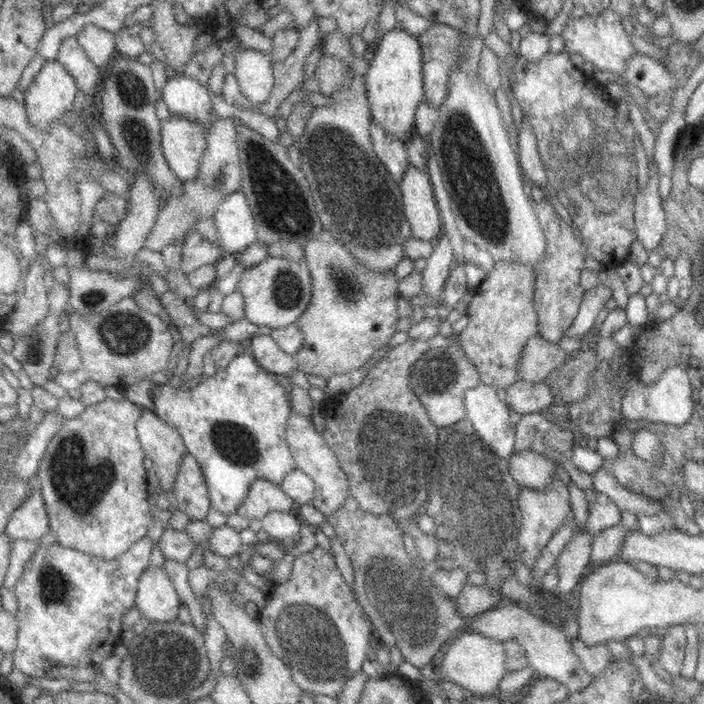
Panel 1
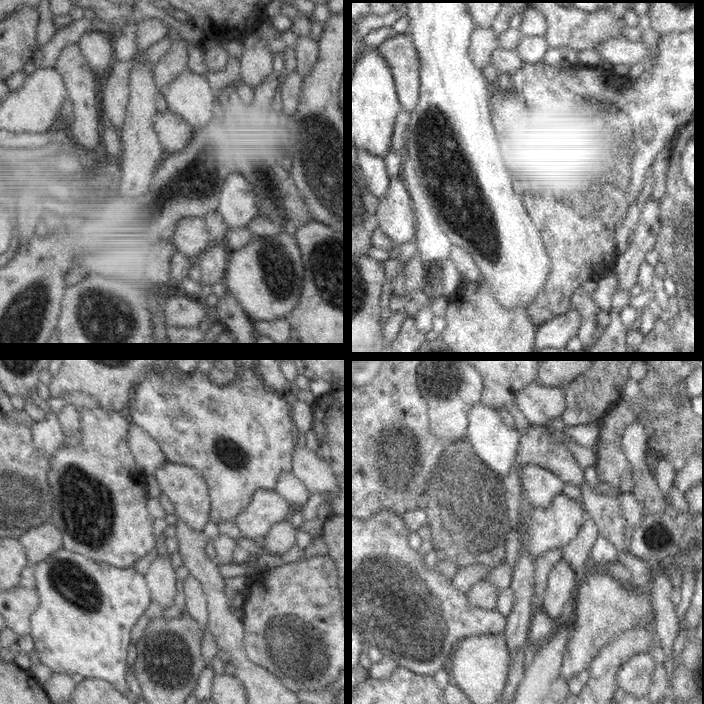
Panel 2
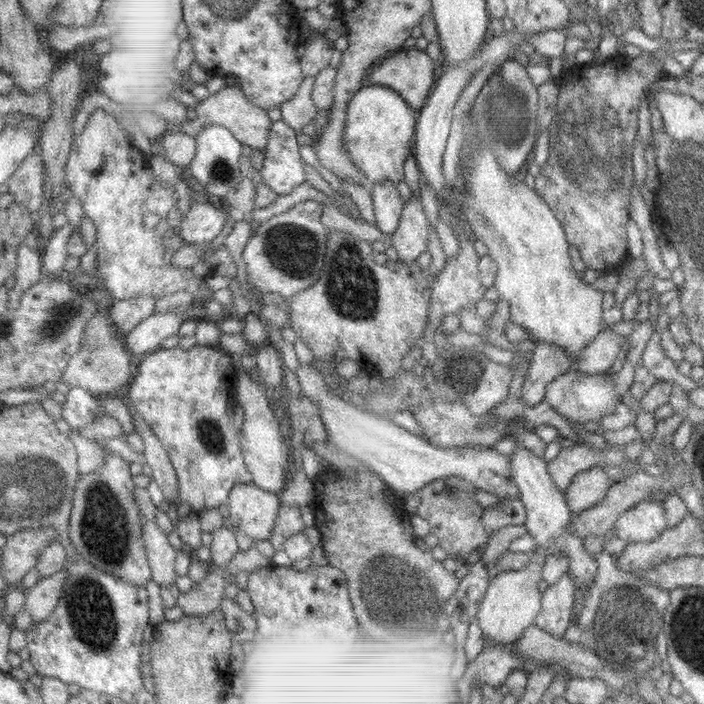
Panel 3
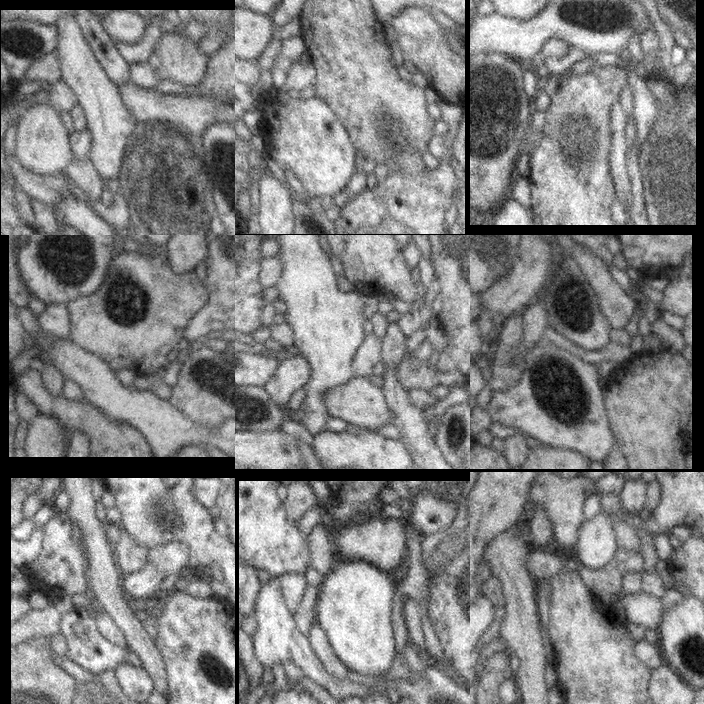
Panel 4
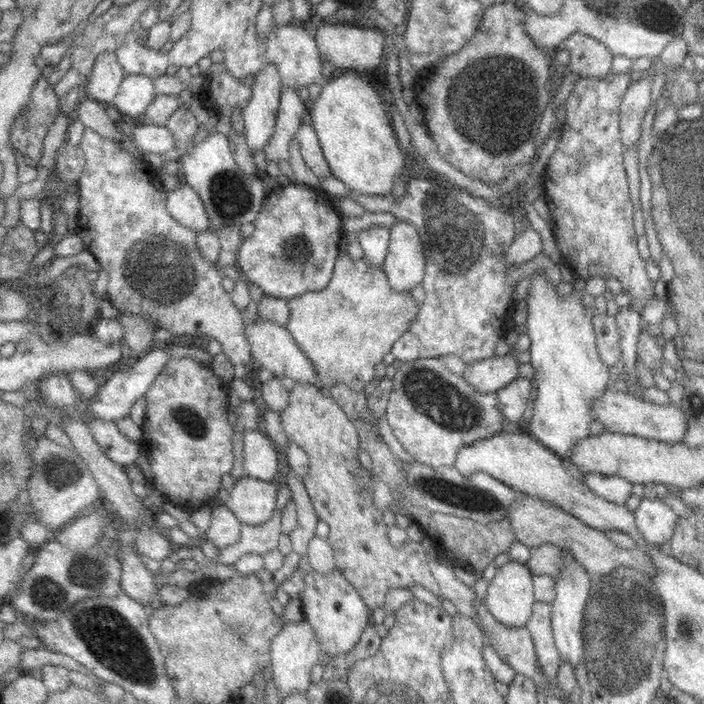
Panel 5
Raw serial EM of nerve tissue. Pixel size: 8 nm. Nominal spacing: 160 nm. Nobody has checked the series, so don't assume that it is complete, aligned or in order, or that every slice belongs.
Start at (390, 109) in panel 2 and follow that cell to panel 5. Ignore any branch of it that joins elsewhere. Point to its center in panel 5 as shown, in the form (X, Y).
(353, 123)

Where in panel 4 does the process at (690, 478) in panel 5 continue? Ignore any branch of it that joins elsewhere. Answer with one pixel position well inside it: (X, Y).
(370, 452)

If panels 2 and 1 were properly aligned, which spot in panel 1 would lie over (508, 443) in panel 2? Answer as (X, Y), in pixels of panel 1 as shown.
(510, 435)

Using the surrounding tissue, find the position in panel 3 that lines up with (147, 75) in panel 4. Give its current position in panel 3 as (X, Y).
(619, 527)

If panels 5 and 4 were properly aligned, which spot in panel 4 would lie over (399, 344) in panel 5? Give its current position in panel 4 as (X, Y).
(180, 337)

